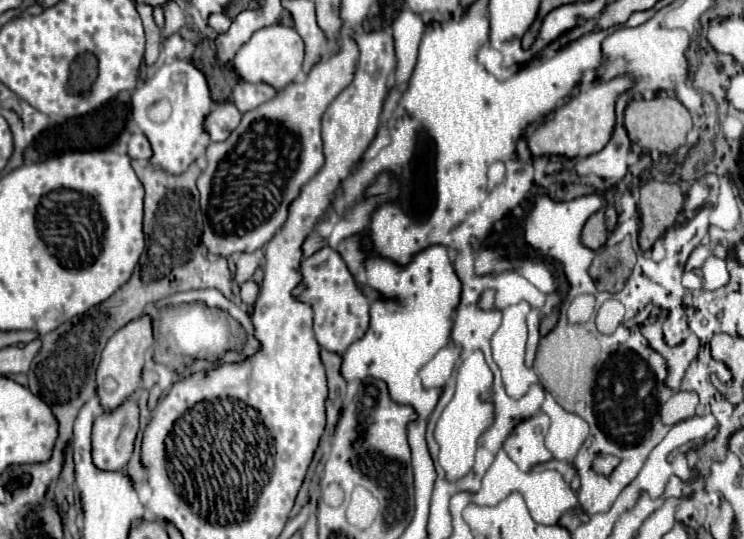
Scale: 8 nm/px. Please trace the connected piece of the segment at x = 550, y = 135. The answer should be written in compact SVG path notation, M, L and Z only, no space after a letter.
M618 76L610 82L600 82L590 90L578 94L578 98L568 100L562 108L554 110L554 114L538 124L528 136L528 150L532 156L564 156L564 158L584 158L600 152L610 140L614 128L614 104L618 94L632 88L632 80L628 76Z

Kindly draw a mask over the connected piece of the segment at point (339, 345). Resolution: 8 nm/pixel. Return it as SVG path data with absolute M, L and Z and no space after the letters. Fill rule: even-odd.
M324 248L318 252L318 258L328 258L324 264L316 266L316 254L312 258L306 258L302 262L302 284L294 290L294 294L312 304L314 308L314 334L320 346L324 346L330 352L342 354L354 340L362 338L364 332L368 330L368 310L370 310L370 300L360 292L356 286L352 274L348 272L344 260L336 250Z

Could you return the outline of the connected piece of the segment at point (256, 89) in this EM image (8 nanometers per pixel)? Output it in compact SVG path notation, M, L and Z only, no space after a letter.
M248 82L236 84L236 90L232 94L234 104L242 114L272 100L274 96L276 96L276 88L272 88L270 84L248 84Z

